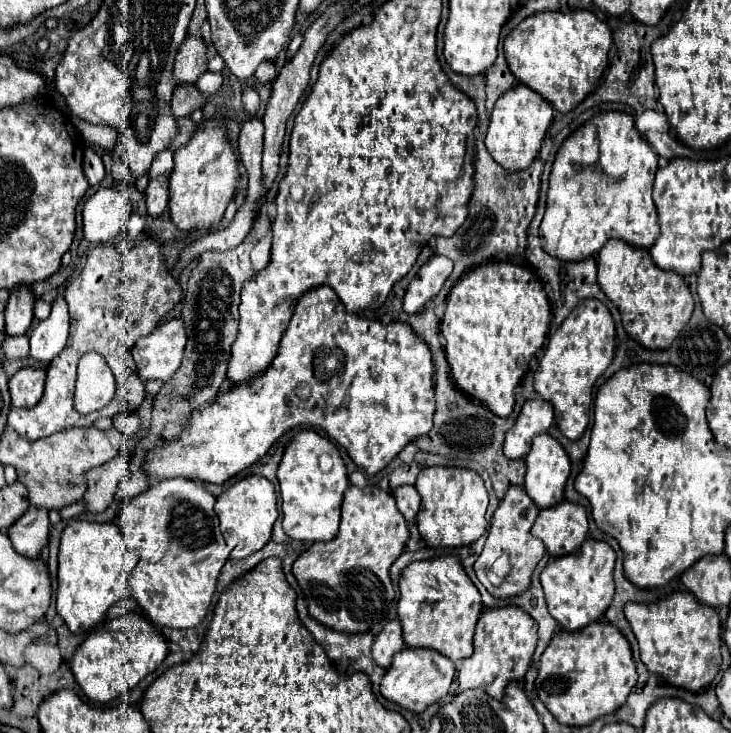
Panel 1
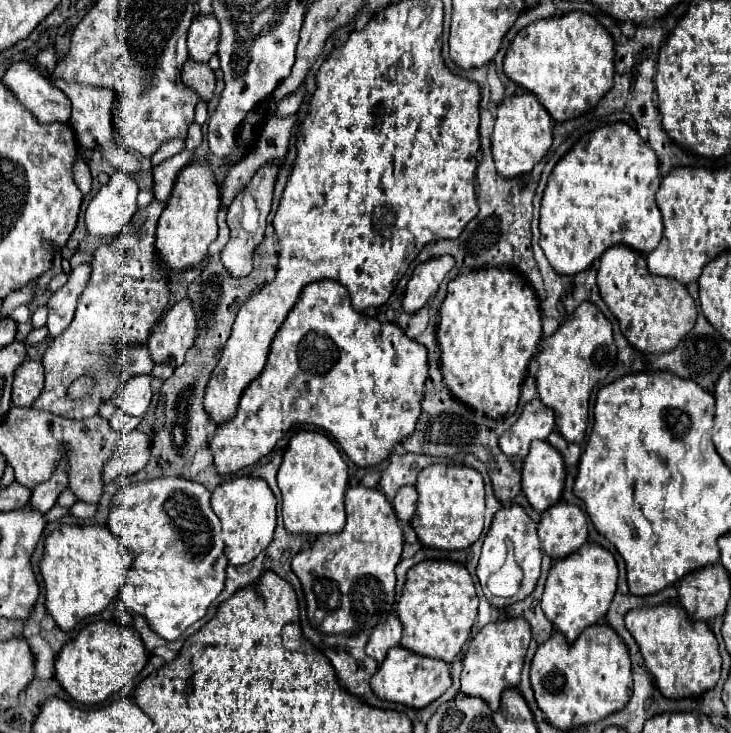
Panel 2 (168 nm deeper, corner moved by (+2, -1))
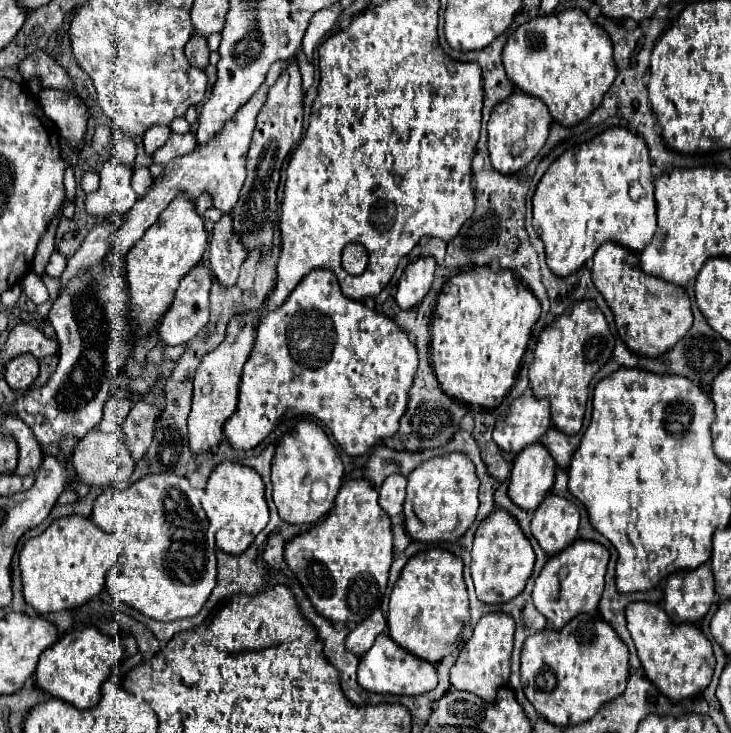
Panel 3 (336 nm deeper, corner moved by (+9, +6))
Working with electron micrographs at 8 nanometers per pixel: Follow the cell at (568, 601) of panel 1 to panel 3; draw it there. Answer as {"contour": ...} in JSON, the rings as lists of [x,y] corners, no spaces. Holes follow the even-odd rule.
{"contour":[[[576,539],[568,549],[552,555],[540,575],[536,577],[536,585],[532,591],[534,605],[544,617],[550,621],[554,629],[562,629],[572,617],[580,613],[594,613],[598,609],[598,601],[604,591],[604,575],[608,567],[610,553],[602,543]]]}

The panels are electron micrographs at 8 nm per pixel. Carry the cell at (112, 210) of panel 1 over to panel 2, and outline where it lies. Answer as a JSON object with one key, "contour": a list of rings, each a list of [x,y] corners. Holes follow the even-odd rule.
{"contour":[[[123,170],[101,186],[85,212],[85,224],[93,236],[117,236],[137,212],[137,182]]]}

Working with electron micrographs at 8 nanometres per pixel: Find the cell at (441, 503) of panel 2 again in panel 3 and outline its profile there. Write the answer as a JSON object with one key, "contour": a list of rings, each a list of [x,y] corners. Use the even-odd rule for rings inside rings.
{"contour":[[[464,453],[432,457],[408,475],[404,523],[414,541],[458,541],[474,523],[478,511],[478,477],[474,463]]]}

